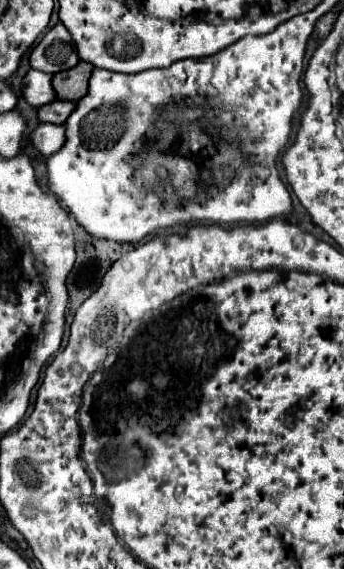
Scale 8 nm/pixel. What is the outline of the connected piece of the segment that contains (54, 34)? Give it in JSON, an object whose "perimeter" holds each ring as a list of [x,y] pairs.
{"perimeter":[[[57,23],[53,29],[49,29],[49,33],[31,51],[29,61],[33,69],[51,75],[59,71],[67,71],[79,63],[77,45],[63,23]]]}

